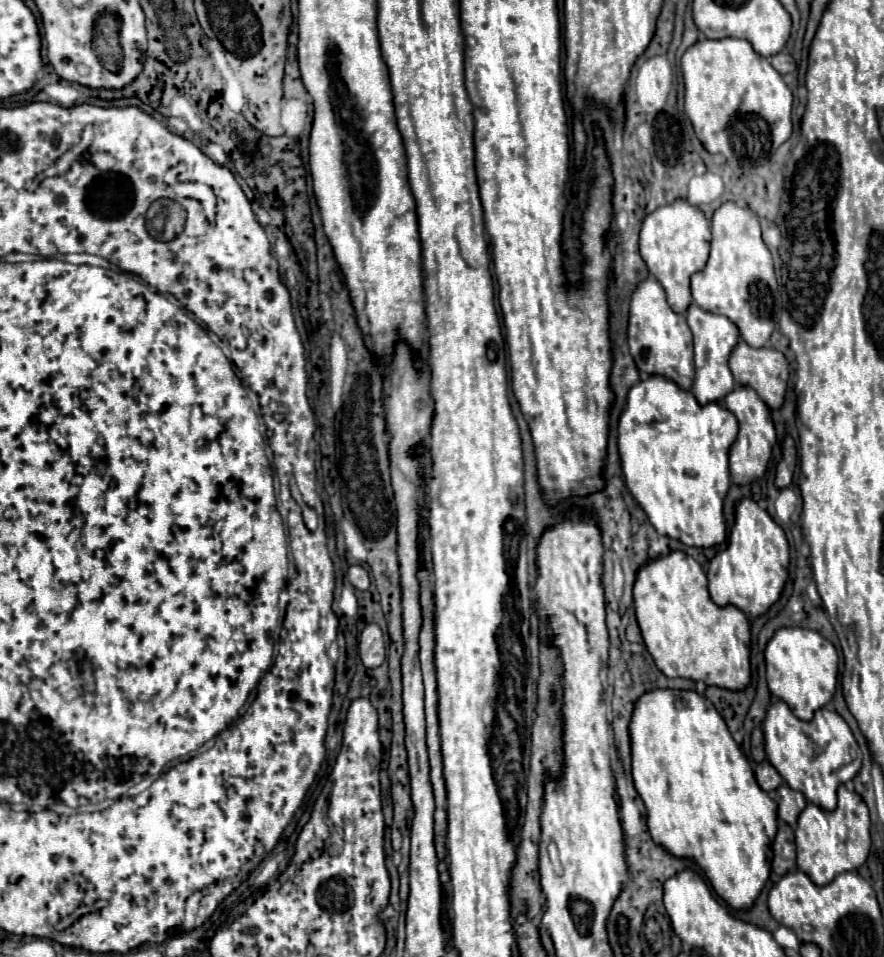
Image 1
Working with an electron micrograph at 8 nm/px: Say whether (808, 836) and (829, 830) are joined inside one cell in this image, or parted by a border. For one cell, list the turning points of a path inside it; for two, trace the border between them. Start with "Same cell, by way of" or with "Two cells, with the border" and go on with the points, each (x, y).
Same cell, by way of (824, 842)

